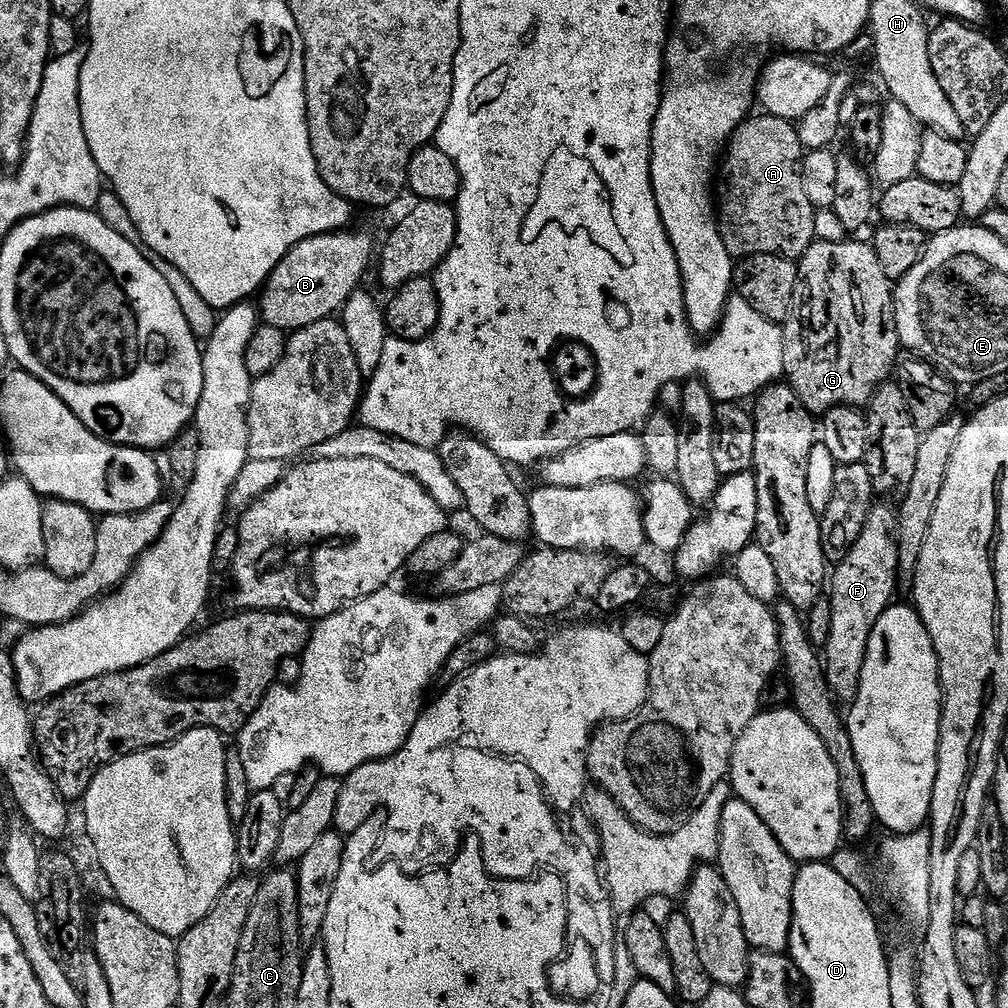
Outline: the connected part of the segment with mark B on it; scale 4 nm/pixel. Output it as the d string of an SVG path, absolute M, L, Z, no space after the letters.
M341 230L338 232L324 232L321 236L311 236L286 254L282 262L268 276L262 291L258 296L258 316L263 323L282 330L285 334L297 332L300 328L314 326L314 322L333 319L344 307L344 303L355 290L364 284L364 275L368 267L374 264L374 248L372 252L372 236L368 232L352 232Z

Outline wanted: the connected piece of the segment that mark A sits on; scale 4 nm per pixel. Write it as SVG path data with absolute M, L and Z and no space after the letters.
M767 114L756 115L749 115L747 120L740 123L722 156L724 197L719 197L718 200L722 242L726 242L726 250L734 258L754 254L799 258L816 240L814 222L818 211L806 195L806 182L802 182L802 166L806 149L800 140L799 127L793 121Z

